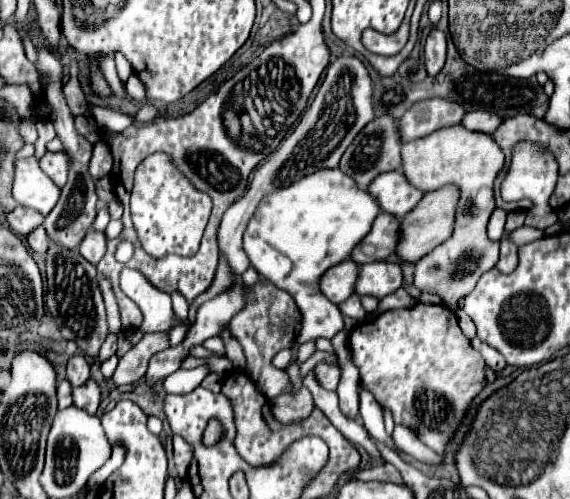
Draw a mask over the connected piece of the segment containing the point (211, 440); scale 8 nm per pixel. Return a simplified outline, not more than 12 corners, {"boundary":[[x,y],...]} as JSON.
{"boundary":[[217,419],[208,422],[202,438],[204,445],[218,443],[223,429]]}

